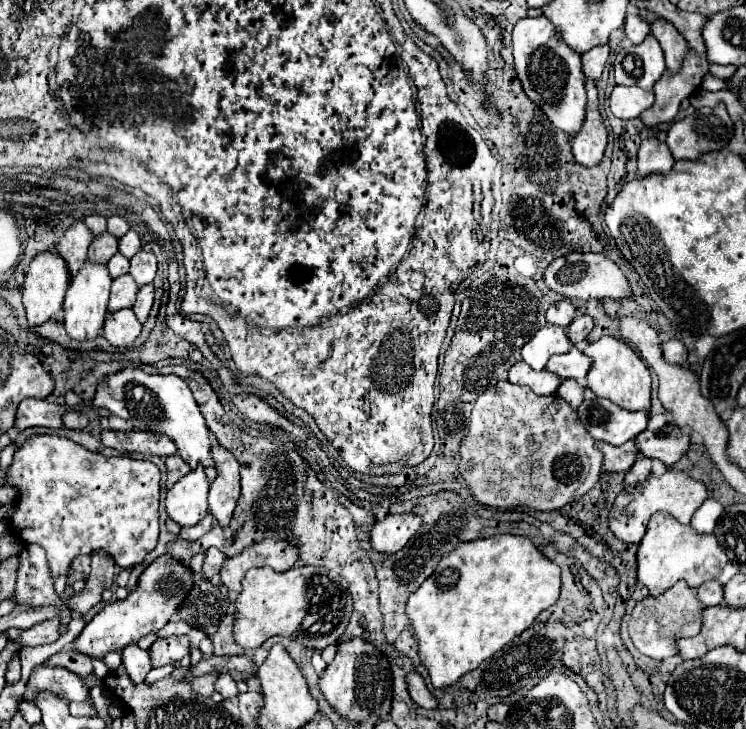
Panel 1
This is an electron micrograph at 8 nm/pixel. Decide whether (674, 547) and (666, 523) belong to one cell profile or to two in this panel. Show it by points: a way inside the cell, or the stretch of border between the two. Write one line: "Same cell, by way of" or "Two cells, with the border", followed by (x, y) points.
Same cell, by way of (670, 535)

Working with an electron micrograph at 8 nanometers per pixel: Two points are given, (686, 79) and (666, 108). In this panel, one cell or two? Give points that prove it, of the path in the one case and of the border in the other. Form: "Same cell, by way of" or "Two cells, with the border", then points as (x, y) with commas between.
Same cell, by way of (678, 96)

